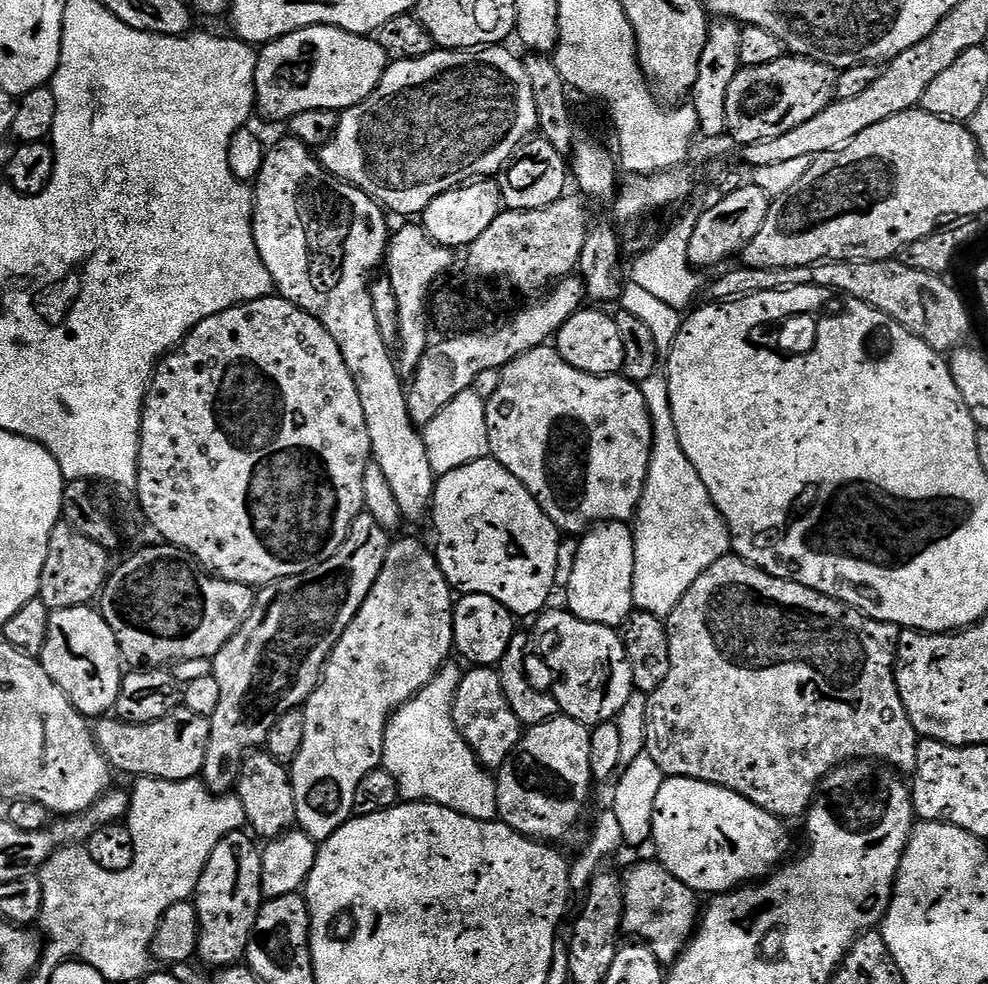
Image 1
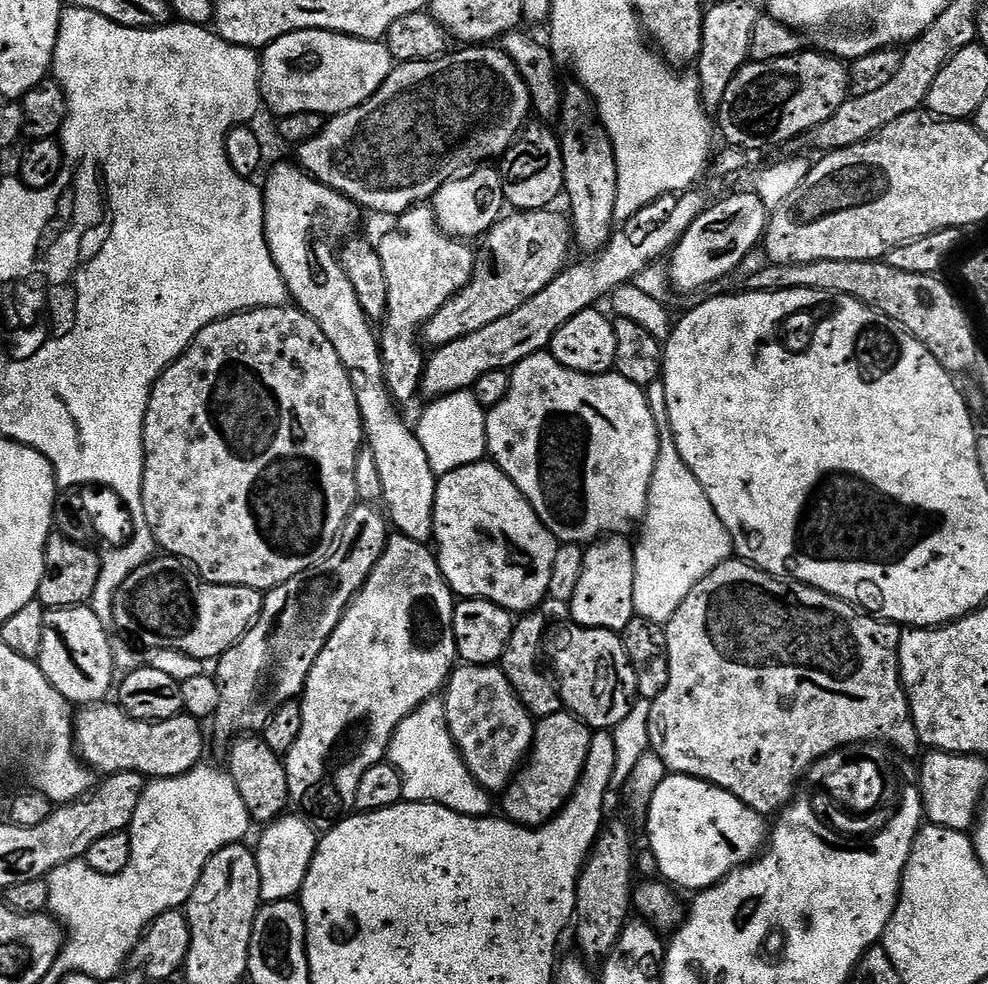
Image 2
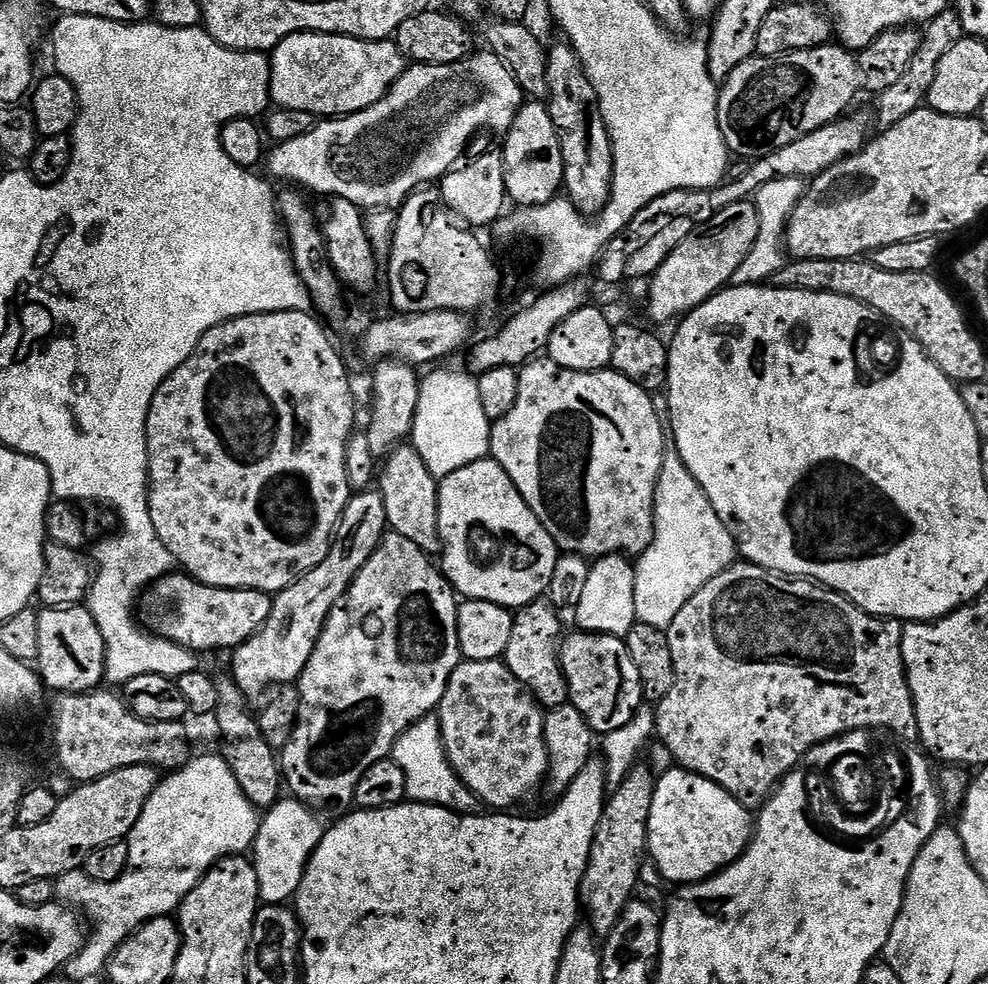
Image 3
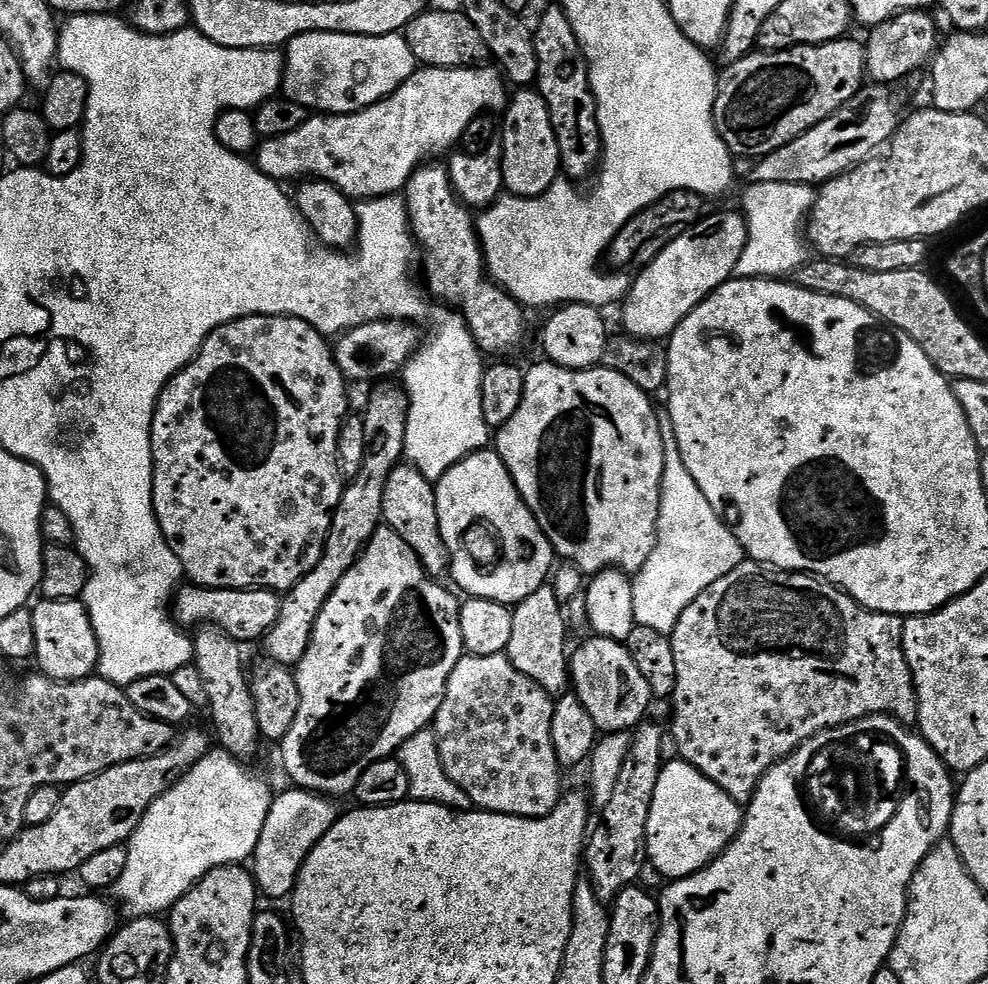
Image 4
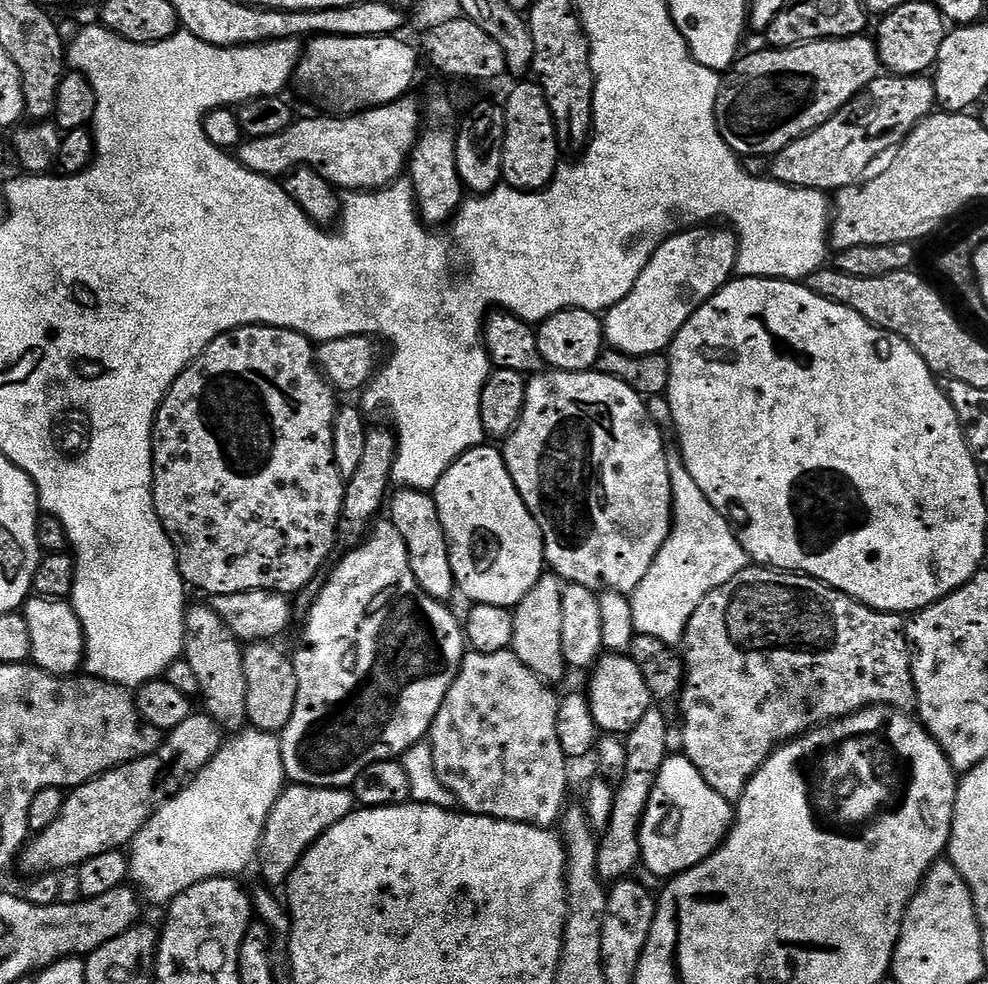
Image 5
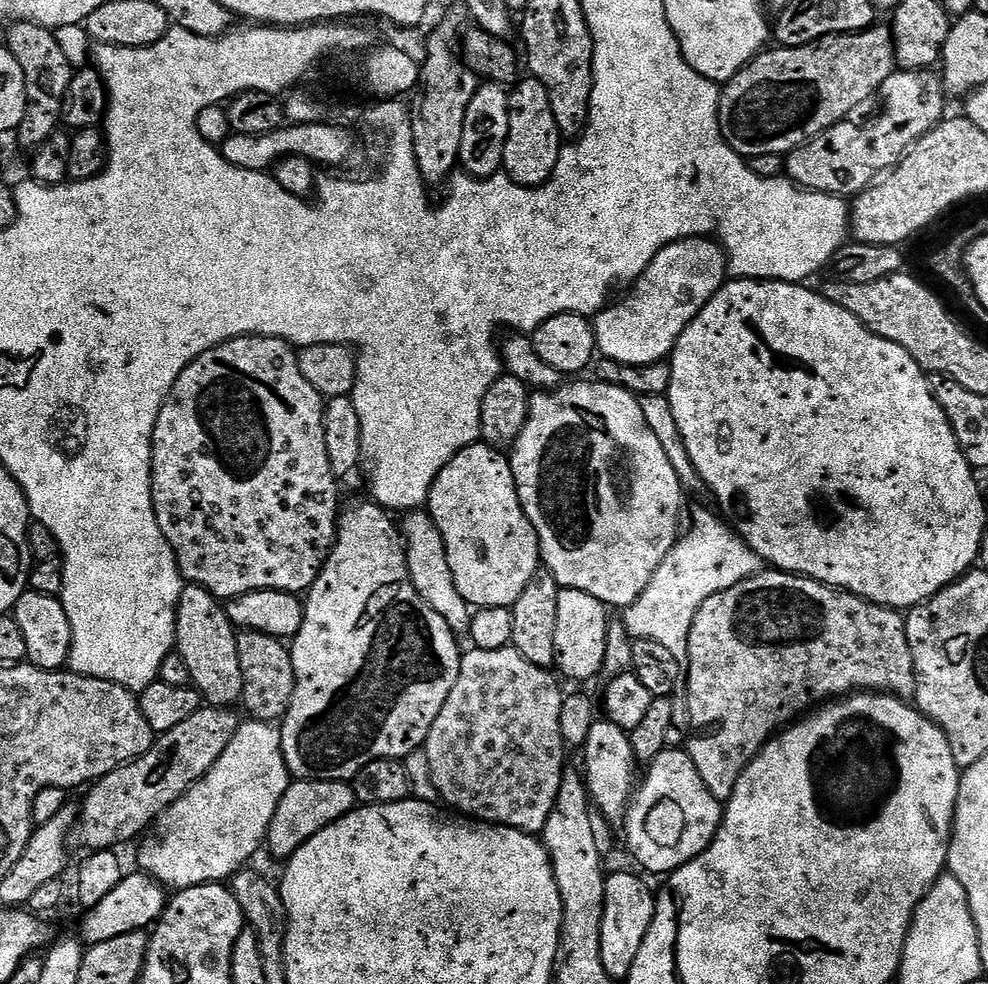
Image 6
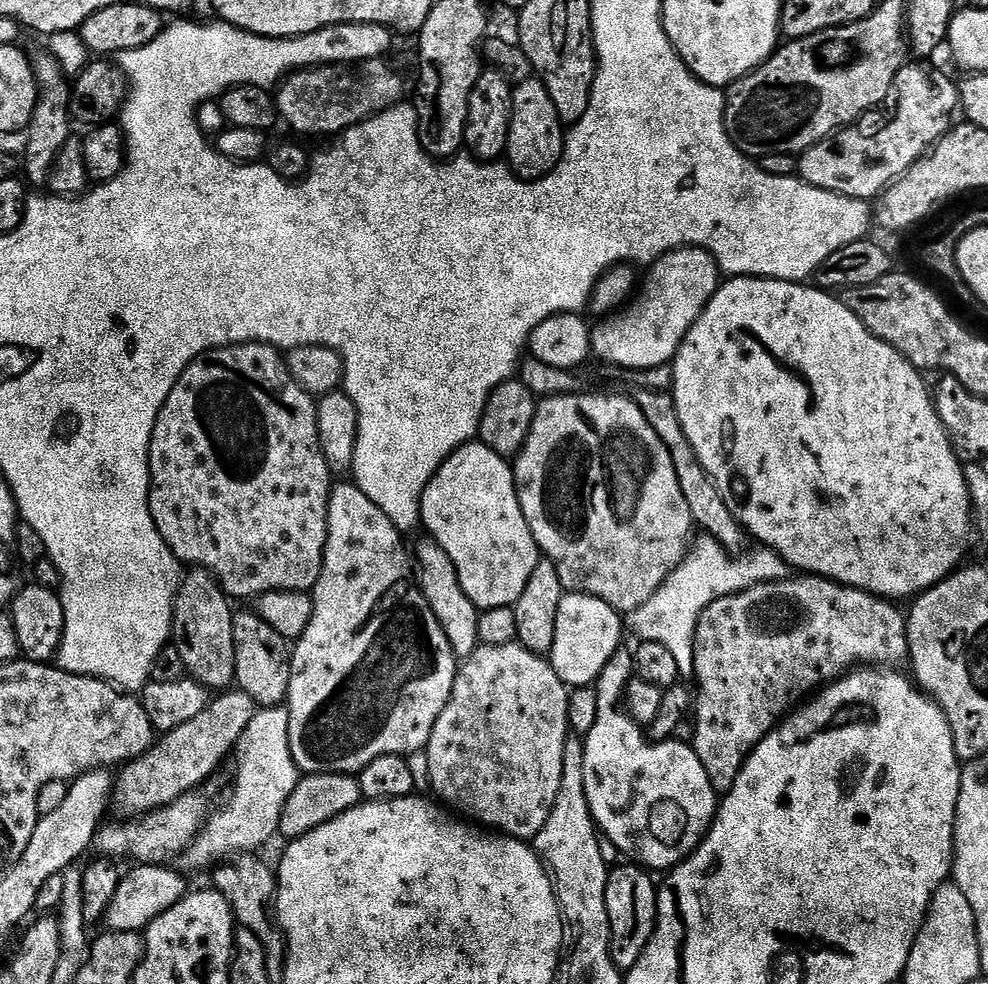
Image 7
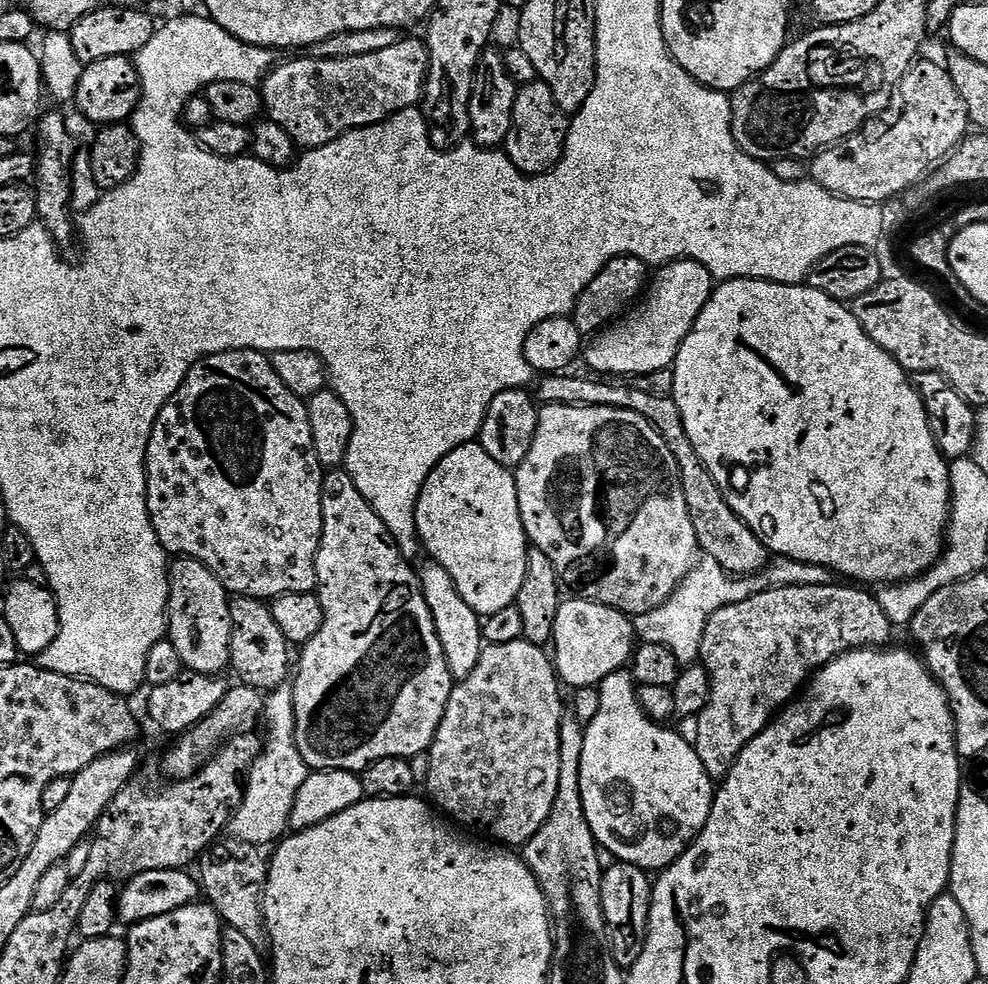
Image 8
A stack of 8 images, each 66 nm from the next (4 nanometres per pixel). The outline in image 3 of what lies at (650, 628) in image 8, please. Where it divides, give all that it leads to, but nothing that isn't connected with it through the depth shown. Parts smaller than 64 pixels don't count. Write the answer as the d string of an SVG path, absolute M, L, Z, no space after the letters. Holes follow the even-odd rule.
M675 450L664 453L662 470L656 483L656 497L652 511L654 532L645 552L640 553L634 567L634 610L639 623L668 629L678 618L678 610L727 568L737 563L736 543L726 530L722 518L710 506L710 498L698 486L694 474L686 470Z

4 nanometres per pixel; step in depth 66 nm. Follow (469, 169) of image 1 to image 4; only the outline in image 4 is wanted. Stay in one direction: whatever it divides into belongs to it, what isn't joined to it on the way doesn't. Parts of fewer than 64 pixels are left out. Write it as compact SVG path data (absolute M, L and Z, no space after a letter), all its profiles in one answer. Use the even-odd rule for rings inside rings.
M421 67L410 78L406 78L406 82L402 82L394 94L379 100L374 106L364 108L361 112L350 112L347 116L316 114L298 126L298 130L264 140L254 153L254 163L262 174L274 181L295 181L297 178L325 180L338 186L338 190L342 190L349 198L359 198L361 201L403 193L414 170L440 158L443 152L451 153L459 145L456 143L463 138L472 120L478 119L483 112L499 113L507 105L510 92L506 81L495 67L488 67Z

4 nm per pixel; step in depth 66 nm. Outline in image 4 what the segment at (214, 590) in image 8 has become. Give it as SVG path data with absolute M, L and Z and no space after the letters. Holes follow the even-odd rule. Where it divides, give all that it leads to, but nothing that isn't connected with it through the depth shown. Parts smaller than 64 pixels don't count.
M205 624L203 627L199 629L195 633L194 639L191 641L190 644L190 656L191 659L194 661L196 665L196 669L198 670L198 674L202 674L202 683L206 685L206 694L208 695L208 706L206 709L207 715L212 715L212 724L214 727L216 727L216 736L214 732L214 740L216 743L216 740L221 749L223 751L229 752L232 757L234 757L235 760L241 761L241 762L249 762L248 760L252 760L256 756L256 751L259 750L260 744L262 745L262 737L260 735L260 731L258 730L258 718L254 714L254 698L252 697L252 685L250 683L250 676L249 673L246 671L244 672L244 656L242 653L240 653L240 648L242 648L241 641L235 640L234 638L230 638L230 634L226 634L222 631L222 629L217 628L215 624Z

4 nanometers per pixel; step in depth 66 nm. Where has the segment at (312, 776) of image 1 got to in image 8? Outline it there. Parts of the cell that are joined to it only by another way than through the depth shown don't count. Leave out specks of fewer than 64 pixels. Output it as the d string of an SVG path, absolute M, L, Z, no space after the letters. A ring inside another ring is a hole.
M347 470L325 471L322 482L322 510L324 511L324 533L320 539L320 549L316 559L314 591L322 602L324 617L322 630L318 630L318 634L314 634L314 638L310 638L310 642L303 645L298 652L298 667L295 669L292 684L294 714L296 715L296 745L309 769L317 772L346 770L359 774L374 762L378 762L378 758L394 758L395 756L411 758L427 753L432 747L432 740L436 736L438 726L446 714L446 706L450 702L454 681L446 666L446 654L442 654L442 642L438 642L438 634L434 630L434 618L430 614L430 606L426 606L426 598L420 589L417 569L401 554L399 546L392 540L386 522L382 522L382 518L378 518L370 502L366 502L358 486L354 486L354 478L350 478Z

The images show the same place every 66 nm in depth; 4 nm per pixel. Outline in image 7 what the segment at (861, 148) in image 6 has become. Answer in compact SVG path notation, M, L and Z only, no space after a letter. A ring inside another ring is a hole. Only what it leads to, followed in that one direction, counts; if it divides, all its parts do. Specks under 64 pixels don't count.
M908 62L902 70L898 70L894 89L896 113L885 128L878 129L865 140L856 140L857 129L852 126L833 132L822 142L799 153L799 179L818 190L849 196L852 200L872 202L895 180L906 175L917 160L923 160L932 145L953 127L952 115L957 115L960 103L957 81L952 81L946 73L936 68L927 68L924 64L927 63Z

